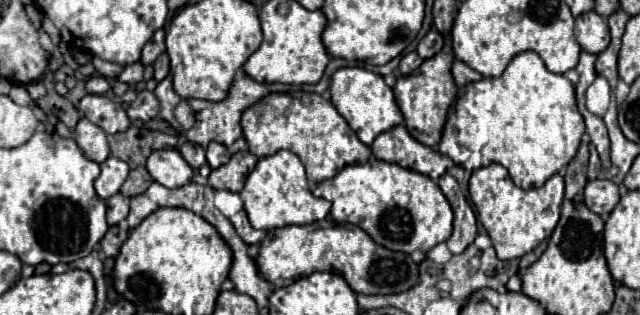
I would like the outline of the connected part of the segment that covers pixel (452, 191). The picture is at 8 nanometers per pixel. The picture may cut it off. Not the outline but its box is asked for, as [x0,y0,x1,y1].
[439,174,477,254]

